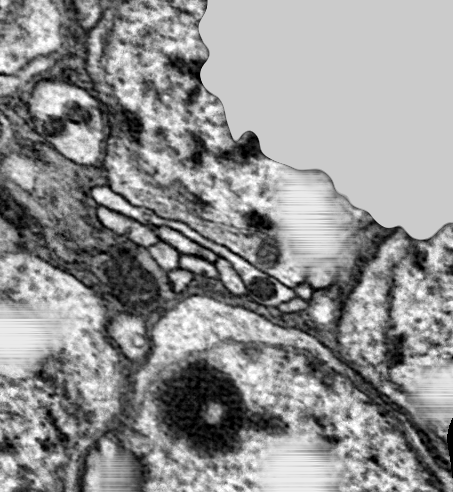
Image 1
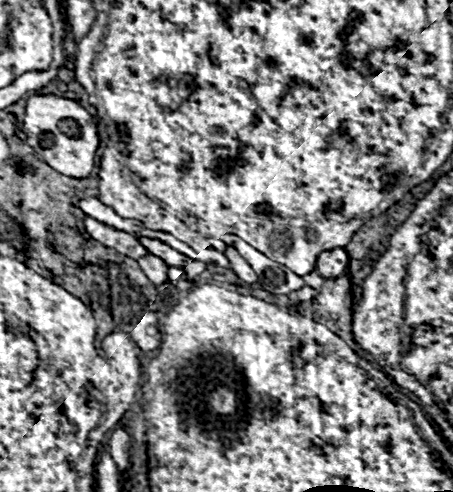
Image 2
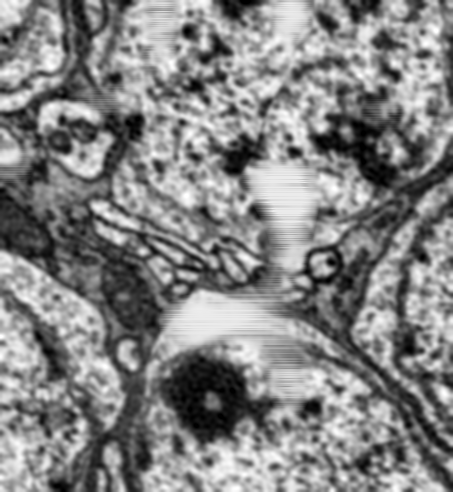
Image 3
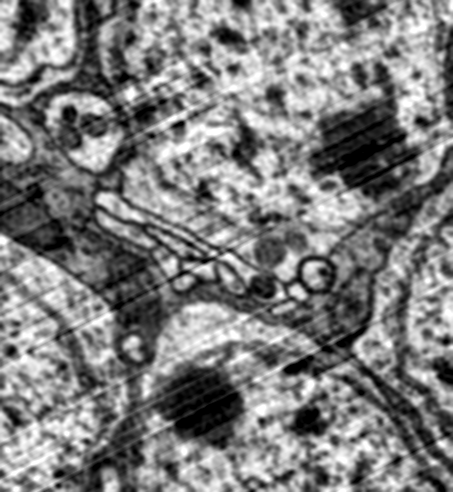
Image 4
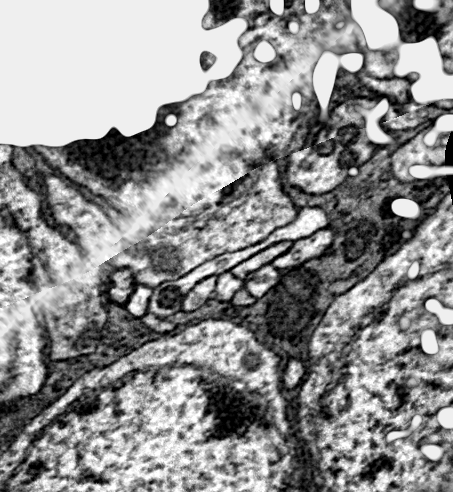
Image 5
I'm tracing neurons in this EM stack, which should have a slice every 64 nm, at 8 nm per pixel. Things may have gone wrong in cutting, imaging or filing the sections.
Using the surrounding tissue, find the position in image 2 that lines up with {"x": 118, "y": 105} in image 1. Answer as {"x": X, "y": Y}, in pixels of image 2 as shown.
{"x": 106, "y": 116}

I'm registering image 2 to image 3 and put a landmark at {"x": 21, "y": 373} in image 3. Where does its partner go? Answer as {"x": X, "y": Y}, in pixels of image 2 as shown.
{"x": 13, "y": 374}

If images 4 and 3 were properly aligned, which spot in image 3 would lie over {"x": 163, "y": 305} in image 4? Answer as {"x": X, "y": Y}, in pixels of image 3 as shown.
{"x": 159, "y": 315}

